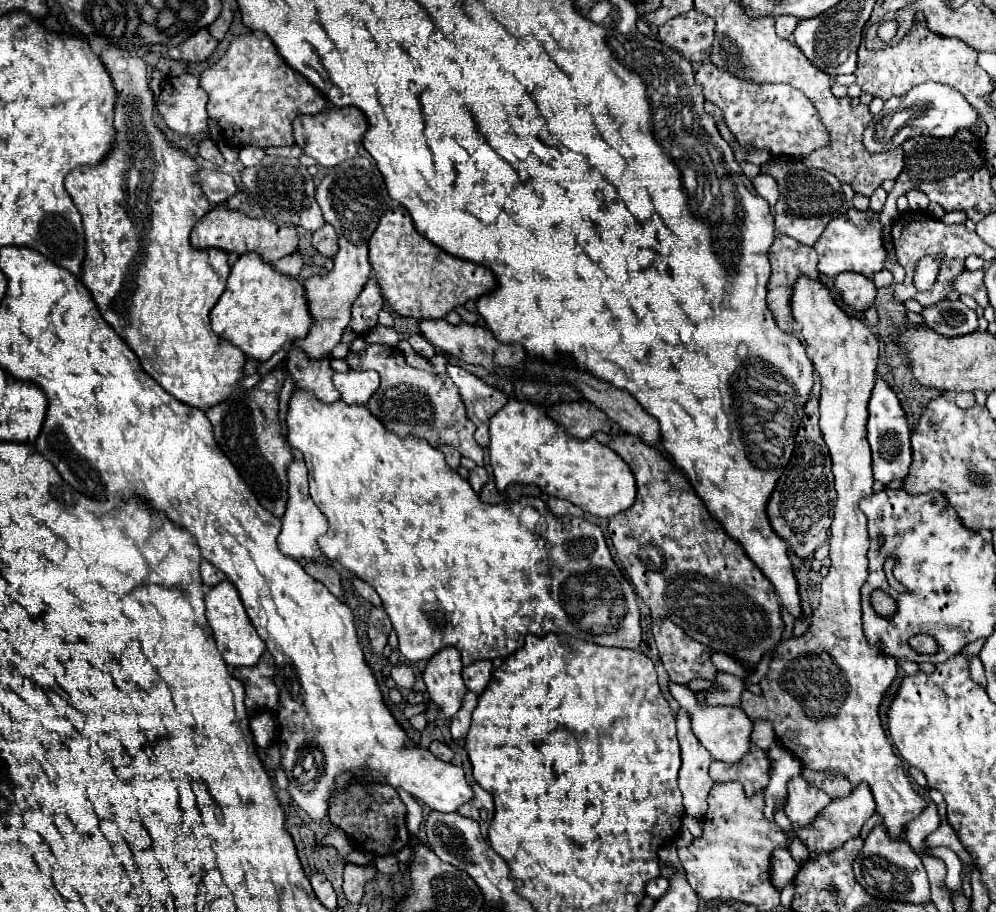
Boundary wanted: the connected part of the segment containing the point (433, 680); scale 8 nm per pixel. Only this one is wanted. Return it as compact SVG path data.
M443 647L443 651L433 655L425 667L423 679L427 691L445 717L453 717L455 711L459 711L461 699L467 693L461 669L461 655L455 647Z

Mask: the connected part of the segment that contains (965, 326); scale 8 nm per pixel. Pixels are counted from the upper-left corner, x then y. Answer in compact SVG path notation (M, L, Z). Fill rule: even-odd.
M945 299L935 307L927 307L921 313L927 321L927 327L943 337L959 337L973 333L977 329L977 315L961 301Z

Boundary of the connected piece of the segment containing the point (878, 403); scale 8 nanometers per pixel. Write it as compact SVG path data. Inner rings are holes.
M877 377L877 381L875 381L867 409L869 409L867 441L869 441L871 453L873 453L875 481L881 481L883 485L887 485L895 479L905 479L909 473L909 465L911 465L911 429L909 429L907 415L901 407L899 397L881 377Z

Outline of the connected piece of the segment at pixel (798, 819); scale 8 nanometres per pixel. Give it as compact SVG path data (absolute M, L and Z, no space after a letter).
M799 773L791 783L787 783L787 803L785 803L785 813L791 819L791 823L807 825L811 823L817 813L831 803L831 797L809 783L803 773Z

